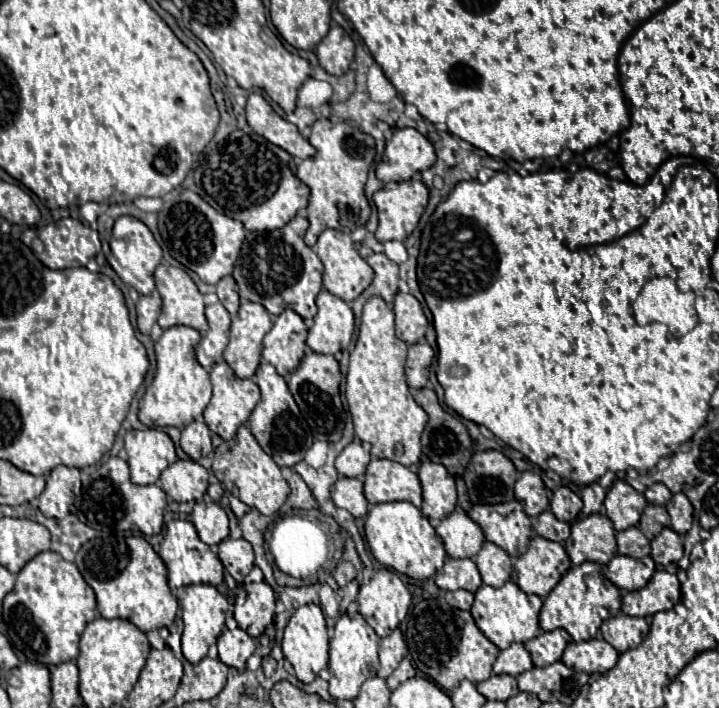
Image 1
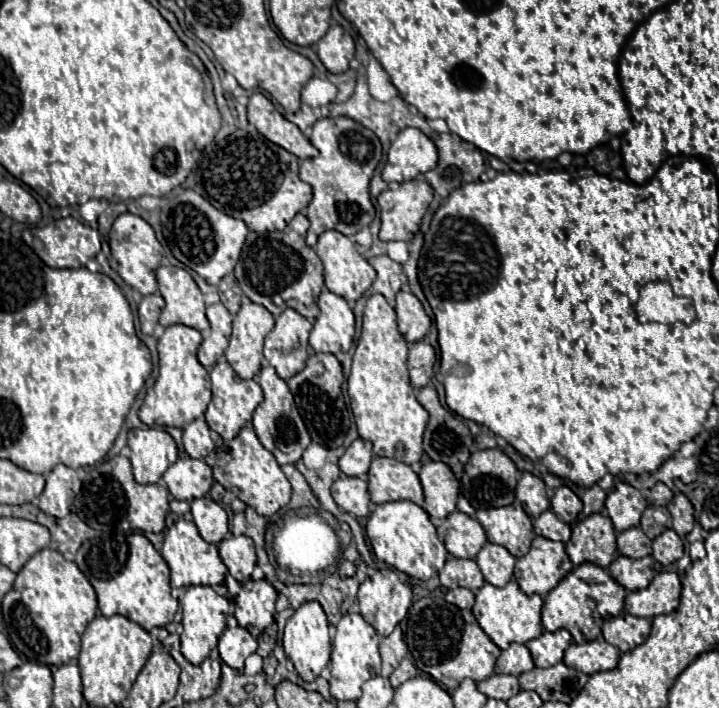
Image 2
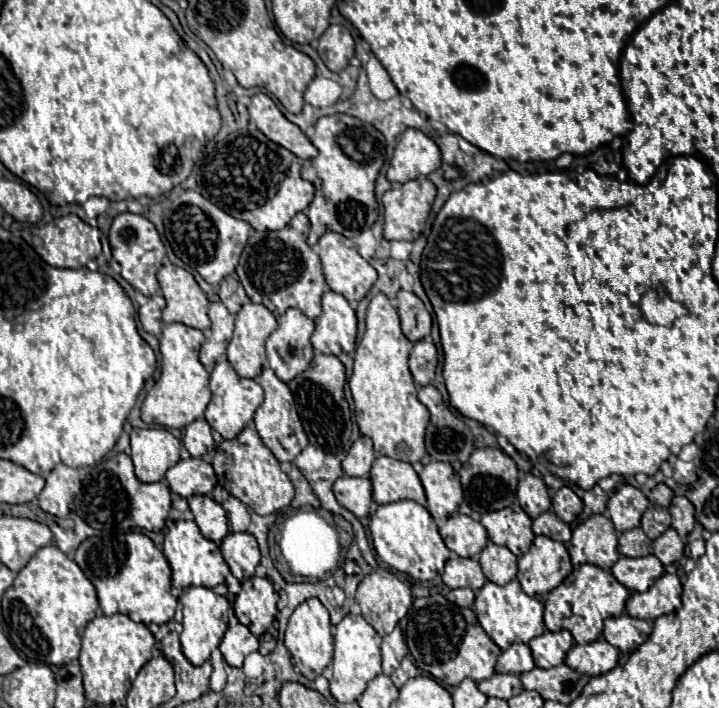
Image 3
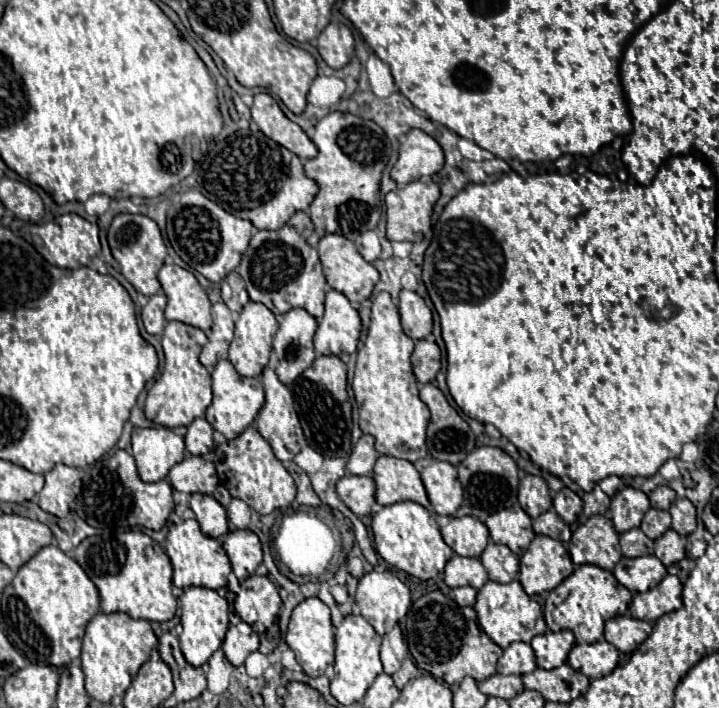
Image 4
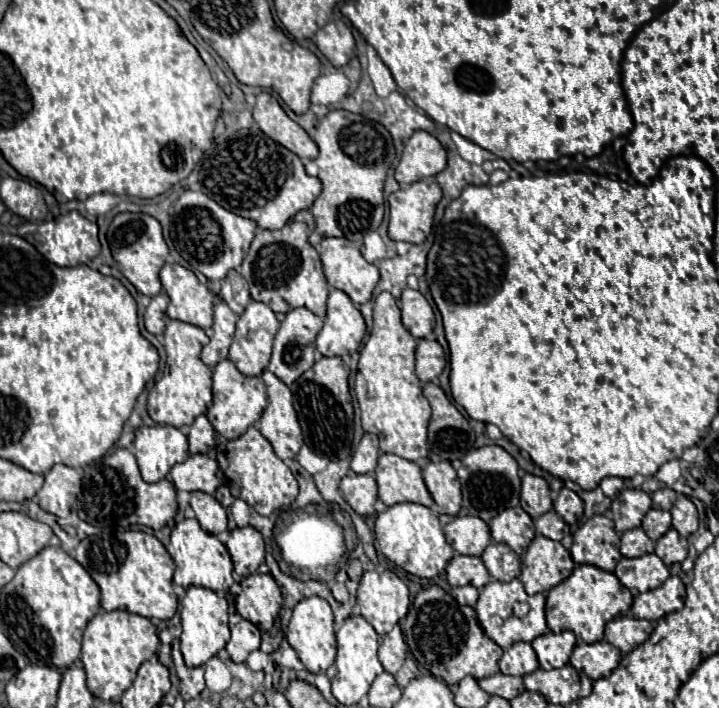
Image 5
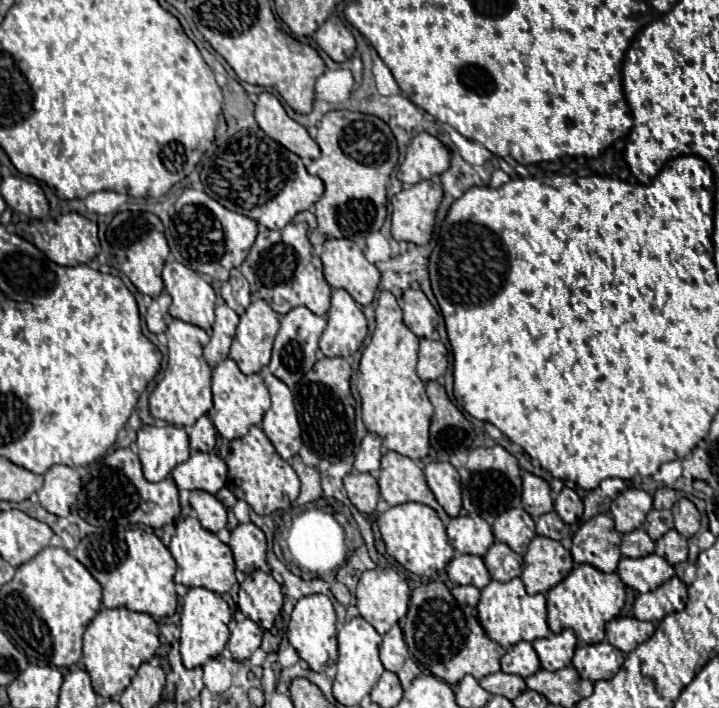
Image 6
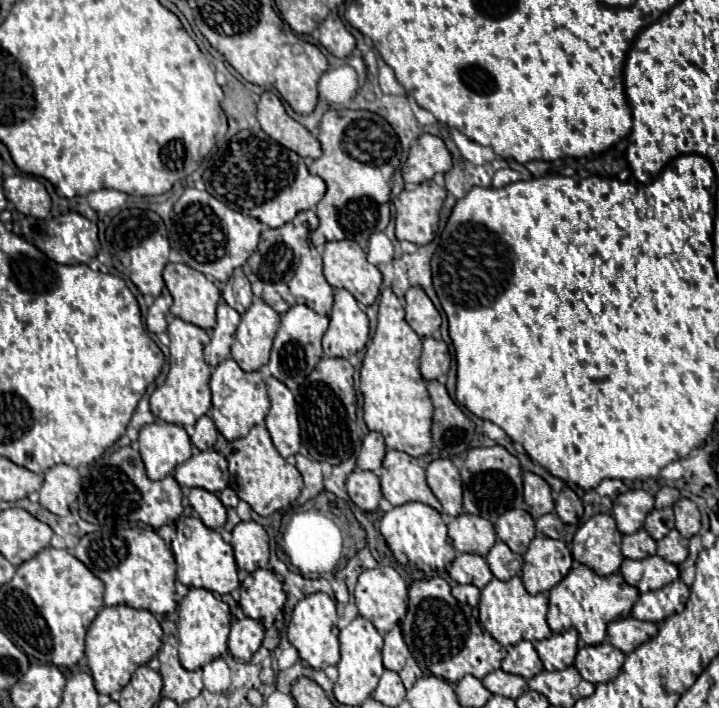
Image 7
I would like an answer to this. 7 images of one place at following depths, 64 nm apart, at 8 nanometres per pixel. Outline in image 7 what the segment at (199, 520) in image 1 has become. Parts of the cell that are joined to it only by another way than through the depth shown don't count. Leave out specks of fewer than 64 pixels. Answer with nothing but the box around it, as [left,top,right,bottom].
[188,488,226,530]

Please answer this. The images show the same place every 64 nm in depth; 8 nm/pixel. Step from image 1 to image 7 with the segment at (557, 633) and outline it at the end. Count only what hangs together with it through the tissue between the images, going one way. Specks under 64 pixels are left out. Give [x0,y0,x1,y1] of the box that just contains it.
[534,628,578,670]

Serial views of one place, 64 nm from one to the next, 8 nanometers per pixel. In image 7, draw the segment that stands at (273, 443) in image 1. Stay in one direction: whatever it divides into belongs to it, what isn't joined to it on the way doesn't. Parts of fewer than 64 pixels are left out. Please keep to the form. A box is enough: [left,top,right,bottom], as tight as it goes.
[266,376,300,458]

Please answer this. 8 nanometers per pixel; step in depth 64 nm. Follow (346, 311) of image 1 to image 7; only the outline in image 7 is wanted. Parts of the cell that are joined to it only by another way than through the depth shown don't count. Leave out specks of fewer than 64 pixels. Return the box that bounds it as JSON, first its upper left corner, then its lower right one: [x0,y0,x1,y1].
[322,290,368,358]

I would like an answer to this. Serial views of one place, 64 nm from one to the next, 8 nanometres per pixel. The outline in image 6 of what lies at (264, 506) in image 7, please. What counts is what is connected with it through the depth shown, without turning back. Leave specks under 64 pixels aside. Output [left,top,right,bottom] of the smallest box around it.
[218,426,300,516]

